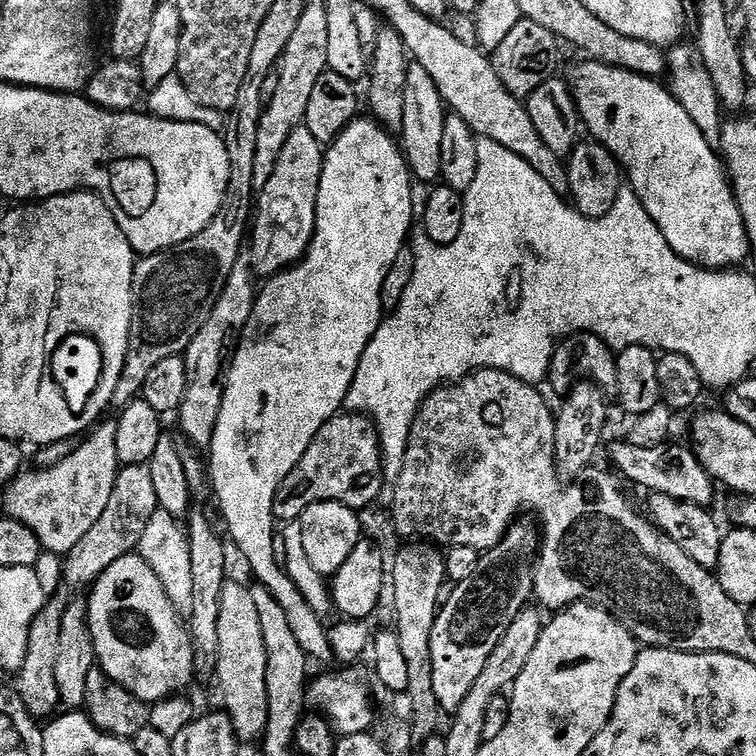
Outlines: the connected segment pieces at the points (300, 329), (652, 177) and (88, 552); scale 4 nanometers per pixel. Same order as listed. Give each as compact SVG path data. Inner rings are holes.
M357 118L353 120L352 123L346 126L346 130L342 130L342 134L340 136L337 136L331 144L327 145L324 154L324 165L322 166L322 178L320 179L320 185L318 186L318 202L316 203L316 229L314 230L314 234L312 235L312 241L310 242L310 246L308 247L308 253L306 253L304 257L301 258L300 261L298 261L297 264L292 265L291 268L285 268L283 272L277 272L275 276L271 277L271 279L269 279L267 283L265 283L268 284L265 286L265 288L263 285L263 287L259 289L256 298L256 305L254 306L254 310L250 314L250 322L248 323L248 325L246 326L246 330L242 334L240 345L238 346L238 350L234 354L234 358L232 359L232 369L230 370L228 381L226 382L226 394L222 398L222 410L218 414L218 426L214 430L214 438L212 439L212 443L210 445L210 453L212 452L212 457L209 455L206 460L210 473L210 488L211 491L214 493L214 500L216 496L217 502L220 503L220 512L222 515L224 515L225 525L223 524L223 527L226 529L226 532L226 527L228 527L229 533L227 532L227 535L230 537L230 540L230 535L232 535L232 540L234 543L236 543L237 550L240 551L242 555L244 555L244 560L246 563L248 563L249 570L252 571L258 579L260 579L257 581L259 581L259 583L263 585L263 587L269 588L269 590L274 592L274 602L278 602L278 606L282 606L282 611L284 611L284 613L286 614L286 619L288 625L290 626L290 631L292 631L292 633L294 634L294 638L298 638L298 646L302 646L304 655L311 658L313 661L331 661L333 659L332 647L330 646L330 642L328 641L328 628L326 627L325 621L322 619L322 617L320 617L318 614L314 614L314 610L310 610L310 606L306 602L306 598L302 598L302 594L298 594L294 590L287 590L288 592L282 592L284 584L286 588L286 585L289 583L289 579L287 572L285 572L282 567L281 557L278 555L278 521L275 514L272 513L272 511L274 510L274 498L278 494L278 490L282 486L282 482L290 474L290 470L294 470L294 466L298 466L298 462L302 462L302 454L306 454L306 450L310 450L310 442L314 442L314 438L318 434L318 430L322 430L322 426L326 426L326 422L330 422L330 418L334 418L336 415L338 415L341 409L345 407L344 399L346 398L346 394L350 390L350 386L354 382L354 374L358 370L358 362L362 362L362 354L366 354L366 346L370 342L370 338L372 337L372 335L374 335L378 330L378 326L380 325L382 319L382 313L385 311L384 307L382 306L382 282L386 282L386 274L390 274L390 266L394 266L394 258L398 258L398 254L409 243L410 233L413 231L413 229L411 230L412 184L414 185L414 177L412 173L408 171L408 164L404 160L404 153L399 143L397 143L397 141L394 139L393 133L387 131L384 125L376 123L376 121L371 118L365 118L365 120L363 120L363 118Z
M588 58L573 70L570 75L570 87L572 97L576 100L576 108L580 112L580 119L583 127L586 129L593 141L602 146L606 146L610 150L610 154L614 154L614 158L620 163L623 175L626 177L627 183L635 190L640 199L640 205L646 210L646 214L650 214L650 218L654 218L654 222L658 226L658 230L662 230L662 238L666 238L666 242L670 242L670 250L674 250L674 254L678 254L684 260L697 264L699 268L709 270L732 270L750 255L748 246L748 235L746 234L746 226L744 219L740 213L740 207L736 201L736 196L732 192L732 182L728 179L726 165L718 155L718 152L711 148L702 136L702 131L698 130L698 126L694 124L693 118L687 114L686 110L672 96L671 91L659 79L651 76L639 76L625 68L611 68L609 64L600 64L596 60Z
M125 464L116 475L114 494L110 494L110 502L98 522L87 534L82 537L82 542L74 546L62 560L62 584L76 594L79 588L87 589L96 583L97 578L118 558L133 555L142 542L142 534L146 534L146 525L150 518L158 511L158 493L154 491L154 481L147 464Z

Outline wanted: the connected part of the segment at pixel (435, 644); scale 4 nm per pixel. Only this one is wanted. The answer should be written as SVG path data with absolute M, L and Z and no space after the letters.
M517 518L505 530L501 541L481 555L478 570L474 570L474 574L470 574L470 578L466 578L466 582L455 585L451 589L452 593L450 593L451 591L447 593L440 611L436 614L432 631L434 694L438 694L438 702L445 713L454 714L458 710L458 706L462 706L466 694L470 694L470 686L474 686L474 682L478 682L478 674L482 674L482 666L486 666L486 658L490 658L490 654L494 654L494 646L498 646L498 642L502 642L502 634L506 634L506 630L510 630L510 622L514 622L514 618L518 618L518 614L523 608L529 607L536 587L533 560L541 548L542 532L537 521Z

